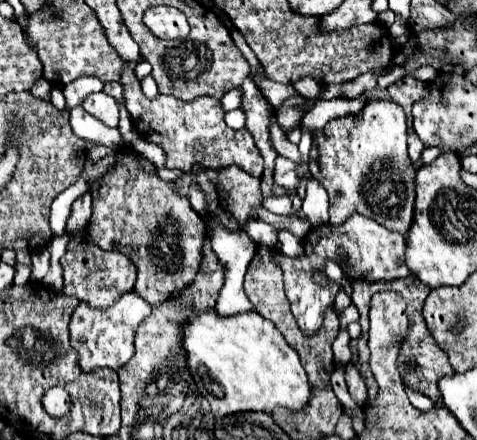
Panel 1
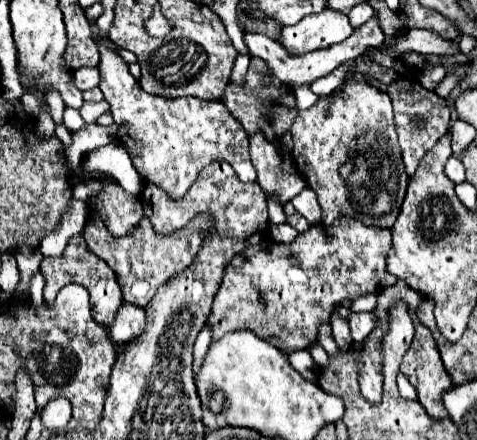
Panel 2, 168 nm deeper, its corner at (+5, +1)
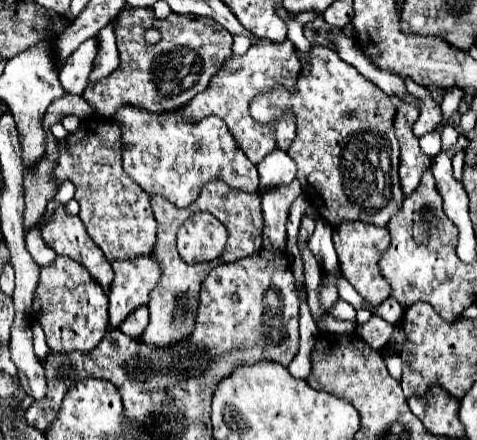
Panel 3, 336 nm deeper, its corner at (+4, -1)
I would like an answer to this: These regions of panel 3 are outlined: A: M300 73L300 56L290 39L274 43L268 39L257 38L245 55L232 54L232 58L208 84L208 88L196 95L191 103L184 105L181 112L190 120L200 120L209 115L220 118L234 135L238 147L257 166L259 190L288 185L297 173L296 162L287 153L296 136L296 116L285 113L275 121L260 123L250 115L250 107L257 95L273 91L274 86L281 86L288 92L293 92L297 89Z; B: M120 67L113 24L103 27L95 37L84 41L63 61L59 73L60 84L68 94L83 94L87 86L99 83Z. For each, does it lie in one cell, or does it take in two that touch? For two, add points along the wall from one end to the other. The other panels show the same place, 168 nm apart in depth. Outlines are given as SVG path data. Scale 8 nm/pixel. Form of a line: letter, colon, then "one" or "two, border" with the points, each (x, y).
A: two, border (287, 151), (274, 149), (257, 166)
B: two, border (97, 36), (100, 46), (99, 51), (90, 64), (86, 80), (87, 85)

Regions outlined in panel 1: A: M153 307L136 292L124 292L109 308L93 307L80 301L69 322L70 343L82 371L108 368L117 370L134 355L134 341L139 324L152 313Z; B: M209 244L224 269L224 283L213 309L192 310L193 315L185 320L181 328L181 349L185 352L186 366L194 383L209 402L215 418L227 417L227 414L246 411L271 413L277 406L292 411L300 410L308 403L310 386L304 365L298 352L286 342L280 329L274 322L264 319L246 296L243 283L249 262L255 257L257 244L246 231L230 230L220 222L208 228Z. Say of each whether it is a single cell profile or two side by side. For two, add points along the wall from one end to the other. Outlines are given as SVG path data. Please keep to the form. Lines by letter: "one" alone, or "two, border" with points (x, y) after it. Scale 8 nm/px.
A: one
B: two, border (215, 306), (215, 310), (221, 316), (250, 309), (254, 310)

